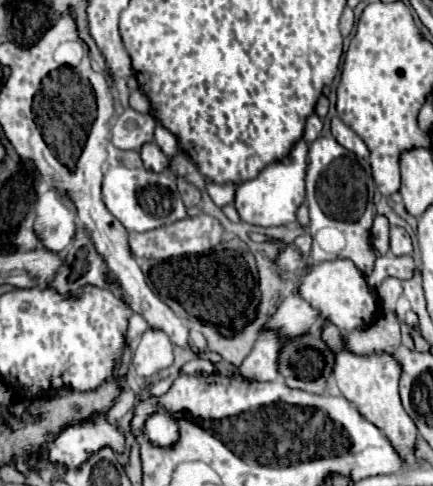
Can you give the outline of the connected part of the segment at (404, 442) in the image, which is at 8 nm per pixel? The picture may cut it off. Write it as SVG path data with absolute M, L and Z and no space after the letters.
M332 324L322 326L322 338L330 348L334 348L336 356L336 368L334 378L338 382L338 388L346 400L350 400L362 418L372 422L380 432L390 440L392 448L398 452L402 460L408 460L416 452L416 424L410 420L406 410L402 408L400 396L398 396L398 378L400 368L398 362L384 352L376 352L374 356L354 356L352 352L346 352L342 344L342 332L334 328Z

